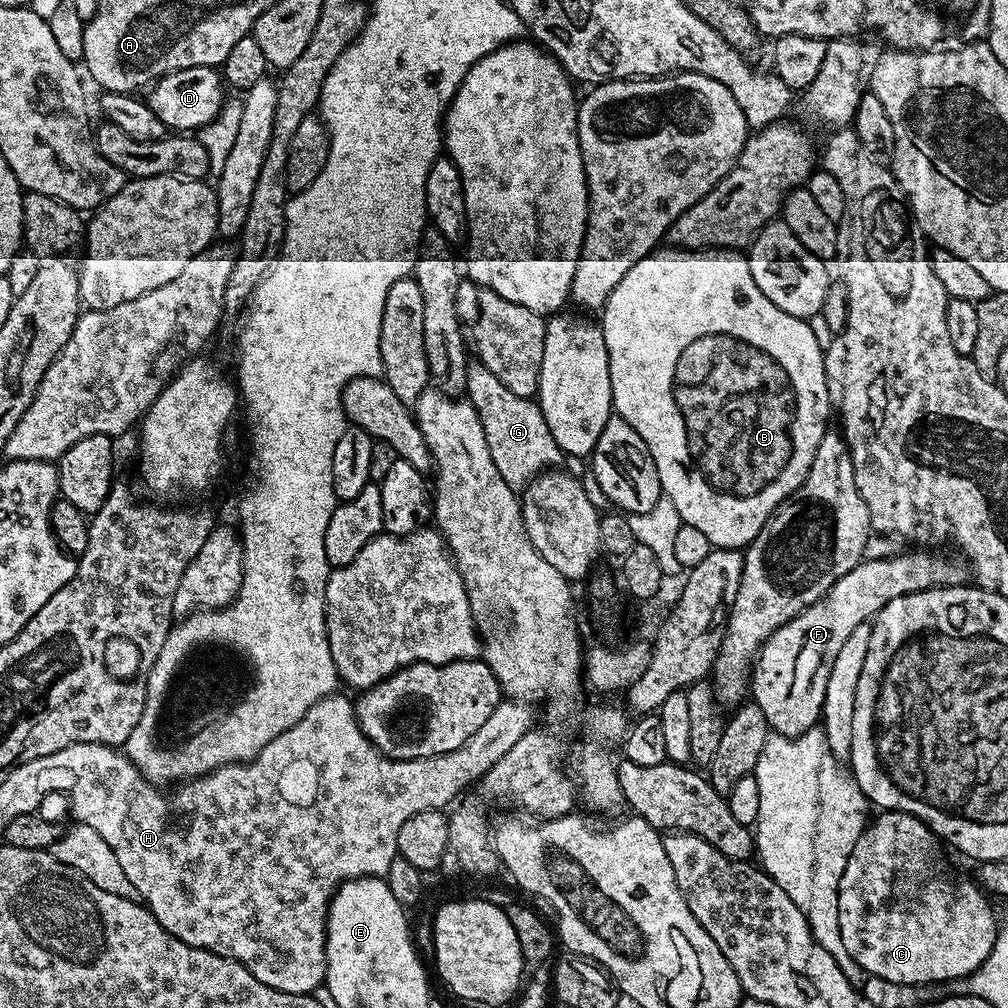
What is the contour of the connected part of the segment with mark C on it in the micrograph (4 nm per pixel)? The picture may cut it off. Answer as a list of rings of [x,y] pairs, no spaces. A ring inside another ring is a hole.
[[[881,811],[880,817],[873,819],[863,834],[858,838],[850,858],[846,862],[846,870],[842,874],[842,882],[838,890],[838,930],[842,930],[842,942],[846,945],[846,952],[858,966],[862,966],[868,976],[886,978],[886,982],[898,982],[899,984],[914,984],[925,986],[924,984],[936,984],[939,980],[949,980],[955,982],[963,977],[969,976],[990,954],[990,950],[996,941],[998,923],[996,916],[992,913],[989,897],[975,883],[968,880],[952,881],[952,876],[948,873],[948,864],[944,861],[945,849],[939,836],[933,834],[918,818],[914,818],[905,812]]]

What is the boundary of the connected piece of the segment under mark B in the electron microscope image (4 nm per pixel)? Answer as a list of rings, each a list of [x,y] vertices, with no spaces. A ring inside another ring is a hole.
[[[657,250],[639,260],[626,278],[614,286],[614,294],[610,294],[603,306],[602,329],[609,352],[612,407],[615,415],[630,422],[630,426],[638,430],[642,442],[646,442],[658,470],[660,491],[666,499],[674,502],[674,510],[678,510],[681,521],[706,534],[715,547],[743,549],[751,544],[765,522],[776,512],[776,507],[787,496],[794,494],[798,486],[802,486],[810,470],[810,462],[814,462],[814,454],[818,454],[818,442],[822,442],[825,432],[829,431],[830,401],[822,340],[820,344],[807,319],[778,310],[778,306],[774,306],[774,302],[770,302],[770,298],[758,290],[758,282],[754,282],[754,274],[750,274],[747,255],[736,250],[667,251]]]

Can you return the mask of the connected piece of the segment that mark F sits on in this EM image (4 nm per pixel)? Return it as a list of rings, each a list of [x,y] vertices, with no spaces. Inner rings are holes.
[[[912,550],[901,551],[899,556],[887,556],[885,560],[864,560],[850,574],[838,578],[834,586],[818,602],[802,610],[790,622],[786,622],[775,632],[756,653],[750,677],[750,696],[756,705],[766,714],[769,729],[778,736],[800,736],[806,730],[821,723],[822,702],[826,698],[826,682],[830,678],[830,666],[834,666],[834,657],[838,649],[846,642],[846,637],[857,626],[869,623],[876,613],[881,612],[894,598],[924,592],[927,588],[951,588],[965,583],[970,576],[970,568],[959,555],[939,556],[939,551]]]

